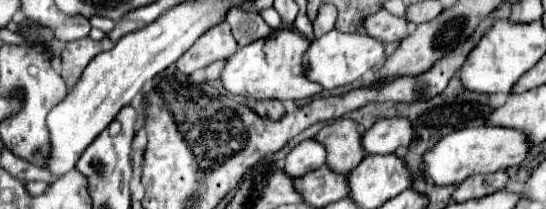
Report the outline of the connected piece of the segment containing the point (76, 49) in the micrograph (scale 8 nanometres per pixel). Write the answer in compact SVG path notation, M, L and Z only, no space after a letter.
M84 38L78 42L67 42L62 50L63 71L60 74L66 80L68 87L72 88L76 84L83 70L96 54L110 50L112 46L114 42L110 38L104 38L100 42L94 42L90 38Z

